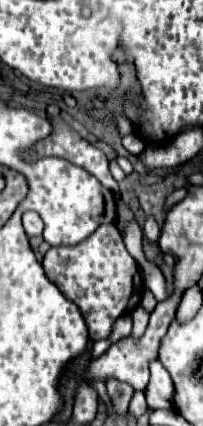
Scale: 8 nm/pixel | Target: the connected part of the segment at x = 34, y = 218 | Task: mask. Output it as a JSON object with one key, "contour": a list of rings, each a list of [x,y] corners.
{"contour":[[[26,212],[22,216],[22,222],[24,222],[24,230],[26,230],[28,236],[40,236],[42,230],[44,230],[42,218],[36,212]]]}

